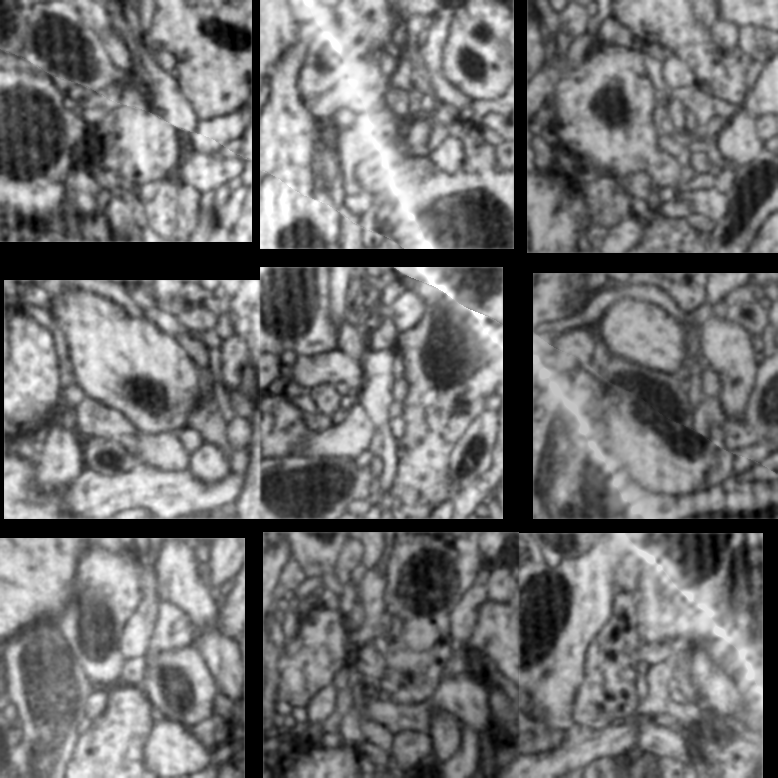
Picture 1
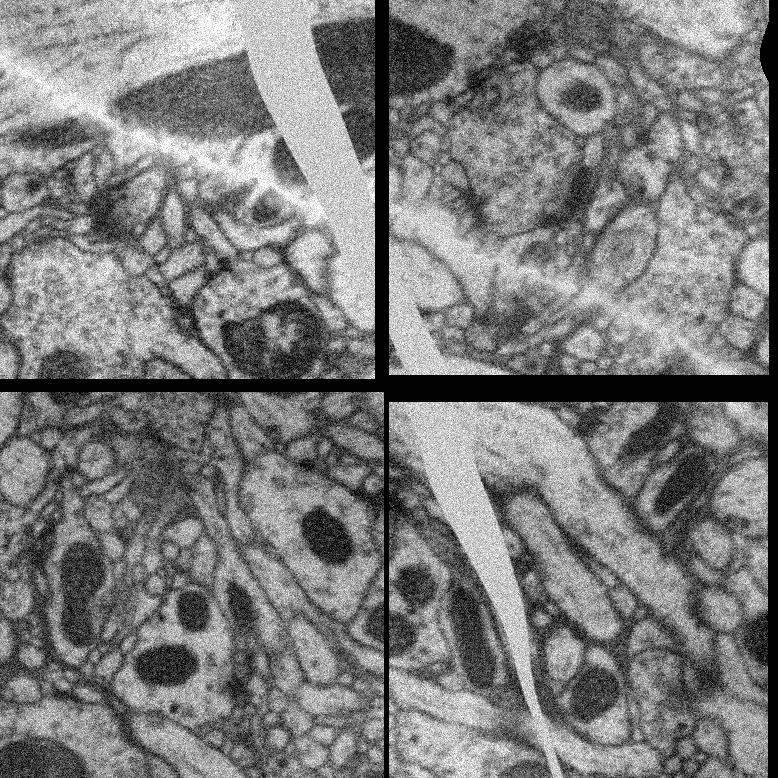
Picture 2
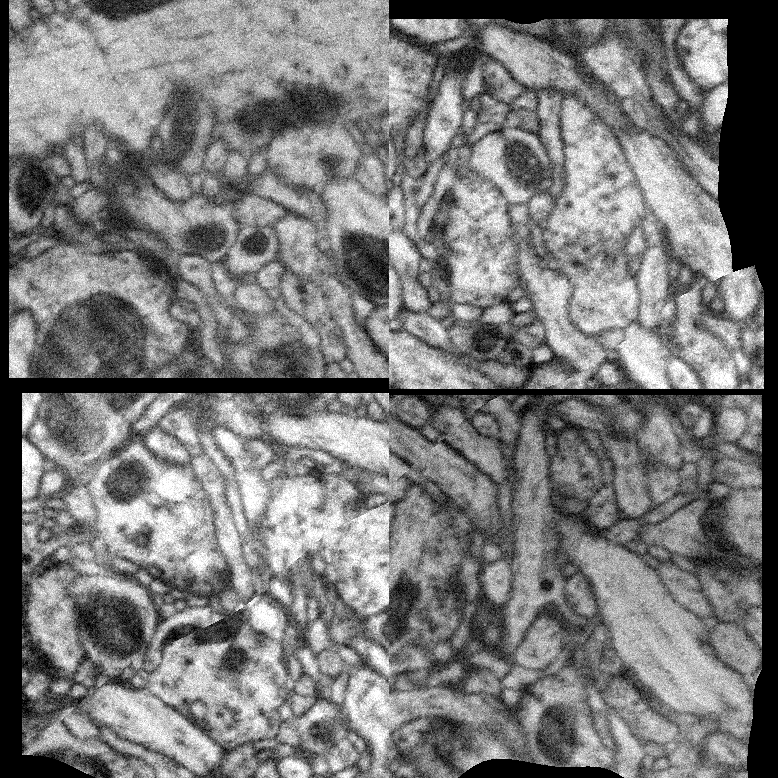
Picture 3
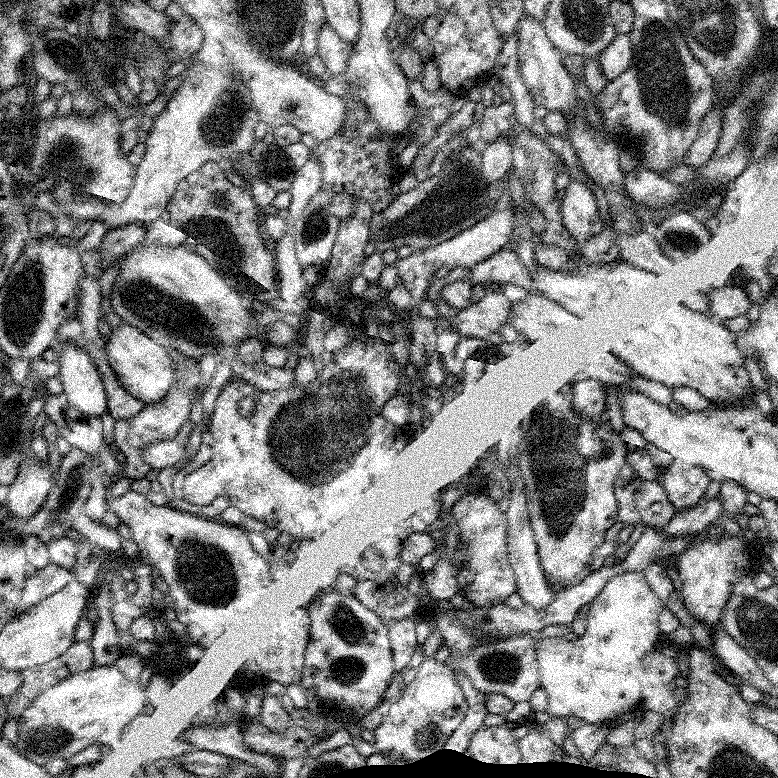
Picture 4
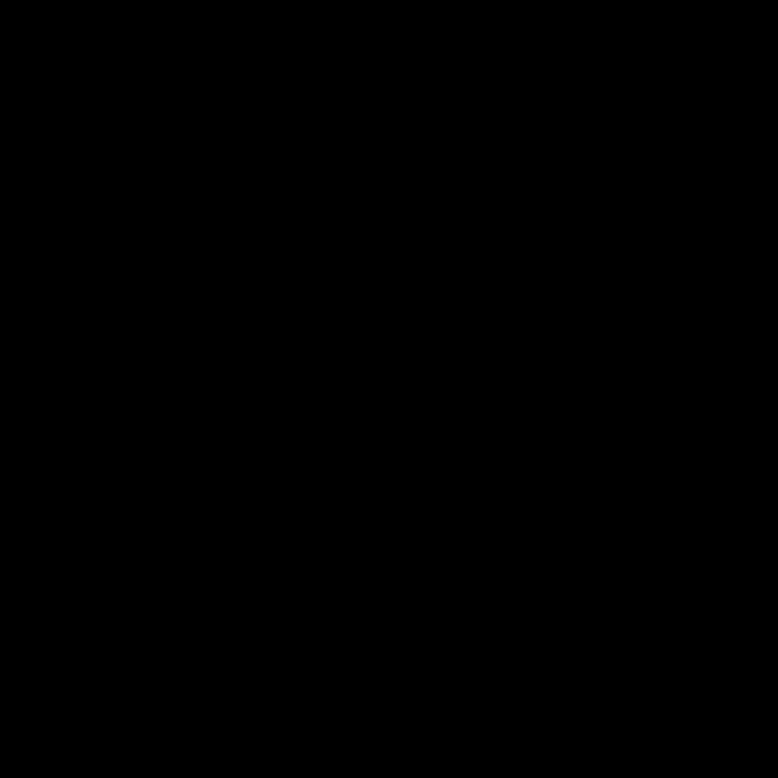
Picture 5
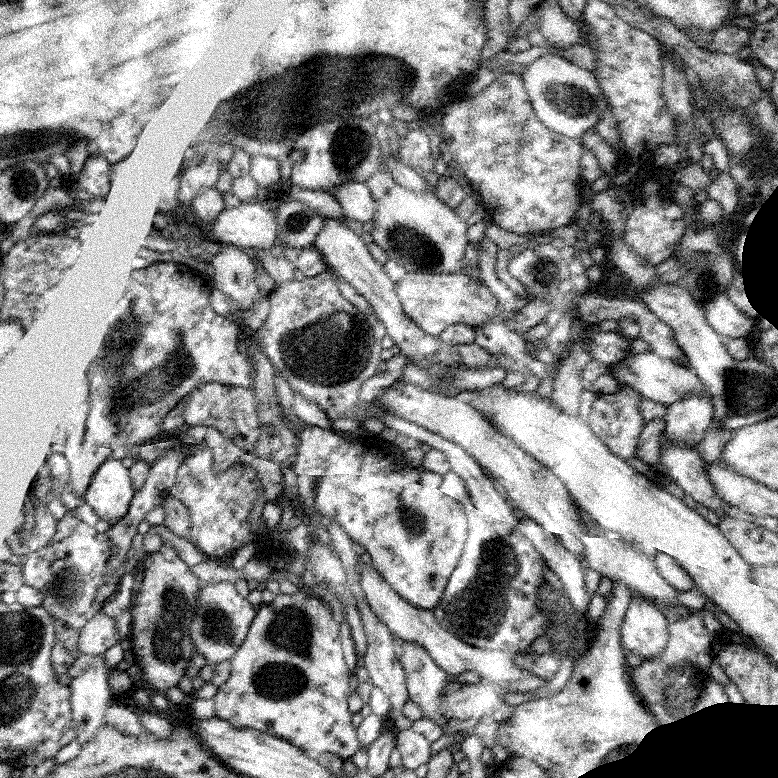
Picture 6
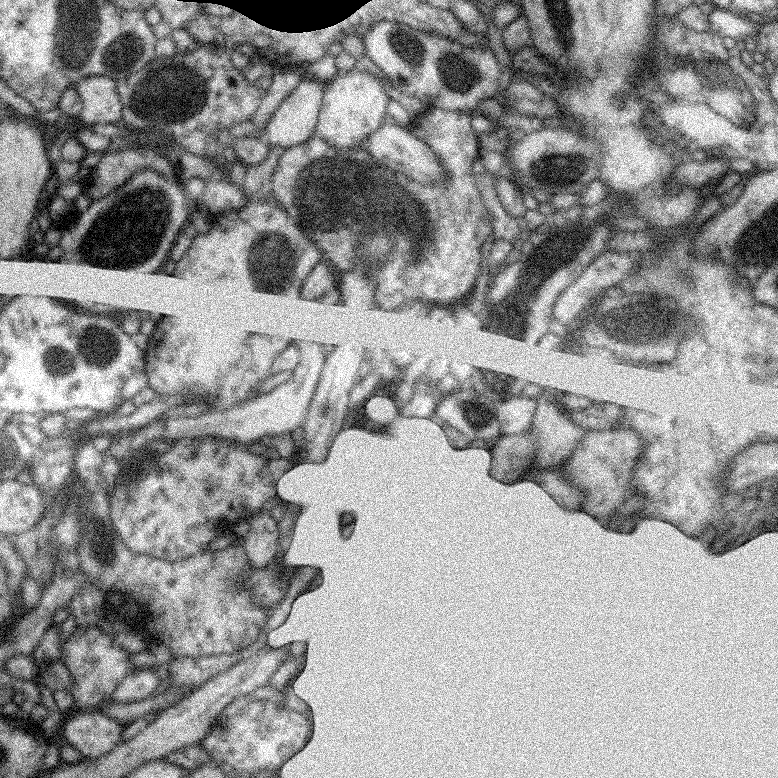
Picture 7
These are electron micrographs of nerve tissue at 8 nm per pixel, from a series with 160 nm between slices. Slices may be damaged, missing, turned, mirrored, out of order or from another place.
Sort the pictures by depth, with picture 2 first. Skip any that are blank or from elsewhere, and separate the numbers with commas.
2, 6, 3, 7, 4, 1

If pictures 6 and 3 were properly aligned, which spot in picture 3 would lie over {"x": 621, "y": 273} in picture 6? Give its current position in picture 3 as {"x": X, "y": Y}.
{"x": 560, "y": 352}

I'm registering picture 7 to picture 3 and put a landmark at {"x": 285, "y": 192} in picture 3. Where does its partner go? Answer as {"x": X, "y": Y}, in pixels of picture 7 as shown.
{"x": 539, "y": 452}

